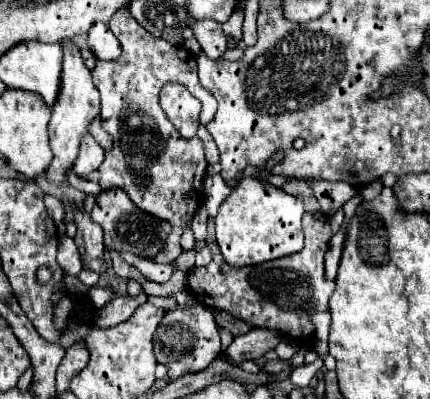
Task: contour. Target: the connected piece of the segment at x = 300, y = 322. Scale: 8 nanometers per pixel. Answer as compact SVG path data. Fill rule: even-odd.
M304 214L306 246L290 256L262 262L246 268L230 268L228 264L218 266L210 262L204 268L192 268L188 274L188 292L208 308L230 312L252 326L276 330L292 340L308 340L314 336L316 326L310 314L328 310L328 300L334 292L336 282L324 274L324 254L332 238L330 218L326 214Z

